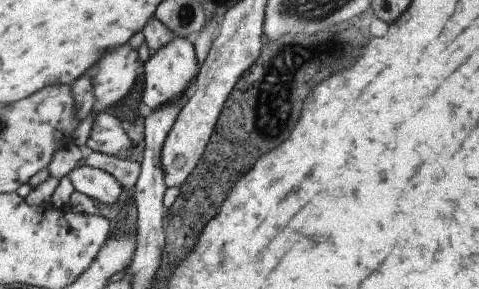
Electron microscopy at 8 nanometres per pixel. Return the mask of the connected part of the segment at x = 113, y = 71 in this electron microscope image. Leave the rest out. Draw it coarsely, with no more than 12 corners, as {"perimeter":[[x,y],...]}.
{"perimeter":[[125,43],[104,53],[92,77],[95,110],[129,94],[143,66]]}

